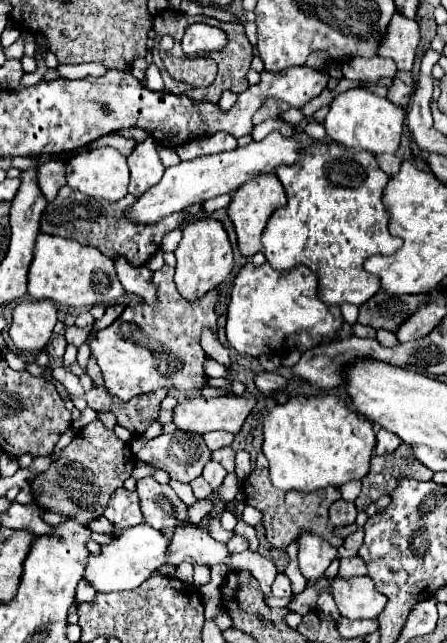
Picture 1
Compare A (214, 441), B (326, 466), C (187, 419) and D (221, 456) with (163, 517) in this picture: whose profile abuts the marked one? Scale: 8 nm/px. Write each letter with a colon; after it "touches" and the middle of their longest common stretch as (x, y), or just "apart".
A: apart
B: apart
C: apart
D: apart

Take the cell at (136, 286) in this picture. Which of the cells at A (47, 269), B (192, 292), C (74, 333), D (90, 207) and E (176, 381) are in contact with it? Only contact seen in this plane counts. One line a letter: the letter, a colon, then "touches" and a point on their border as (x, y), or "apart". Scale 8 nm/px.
A: touches (118, 278)
B: apart
C: apart
D: touches (128, 262)
E: touches (156, 293)

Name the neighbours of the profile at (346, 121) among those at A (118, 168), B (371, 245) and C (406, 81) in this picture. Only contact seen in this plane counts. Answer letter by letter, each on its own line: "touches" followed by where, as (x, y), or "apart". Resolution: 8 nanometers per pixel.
A: apart
B: touches (350, 148)
C: touches (395, 104)

